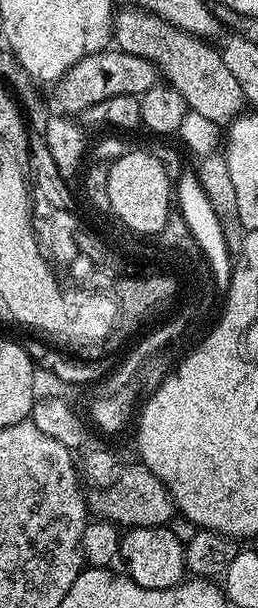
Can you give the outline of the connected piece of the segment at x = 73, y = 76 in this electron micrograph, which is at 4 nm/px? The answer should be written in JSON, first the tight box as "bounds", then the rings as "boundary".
{"bounds":[54,48,158,116],"boundary":[[[105,48],[78,60],[78,64],[70,67],[59,82],[55,83],[54,90],[64,109],[61,111],[80,116],[86,108],[102,104],[102,100],[110,100],[110,96],[139,96],[156,85],[158,71],[154,64],[150,64],[150,60],[142,60],[142,56],[130,56],[130,52]]]}

